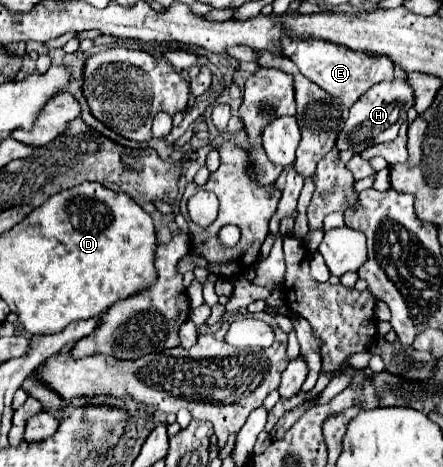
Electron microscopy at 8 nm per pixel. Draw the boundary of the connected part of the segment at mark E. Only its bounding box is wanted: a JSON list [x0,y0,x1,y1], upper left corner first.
[281,36,393,108]

